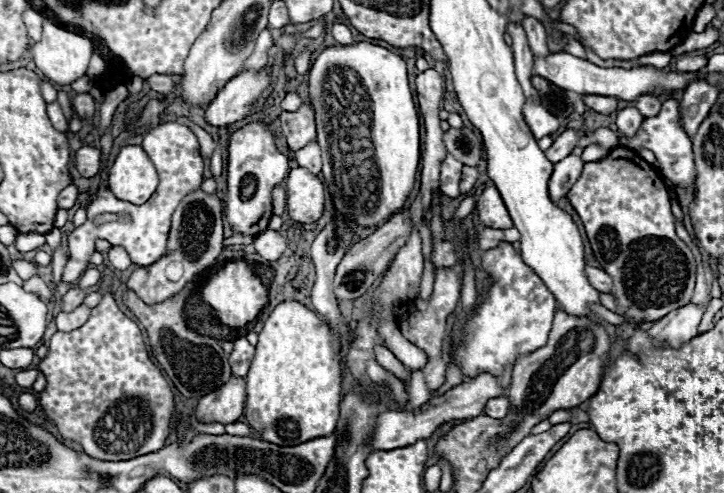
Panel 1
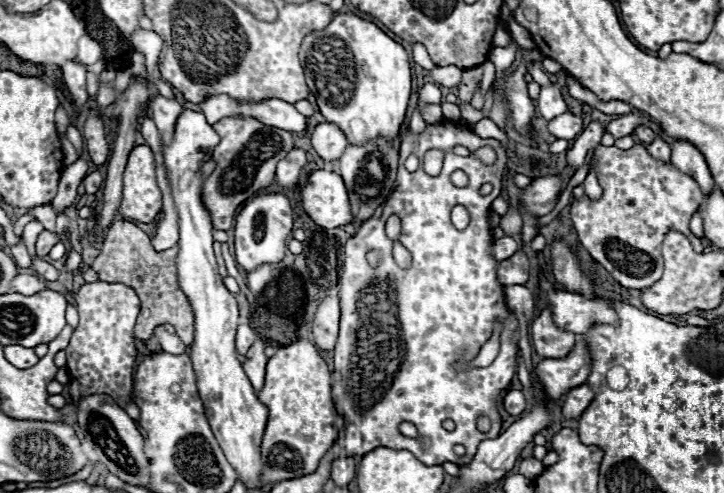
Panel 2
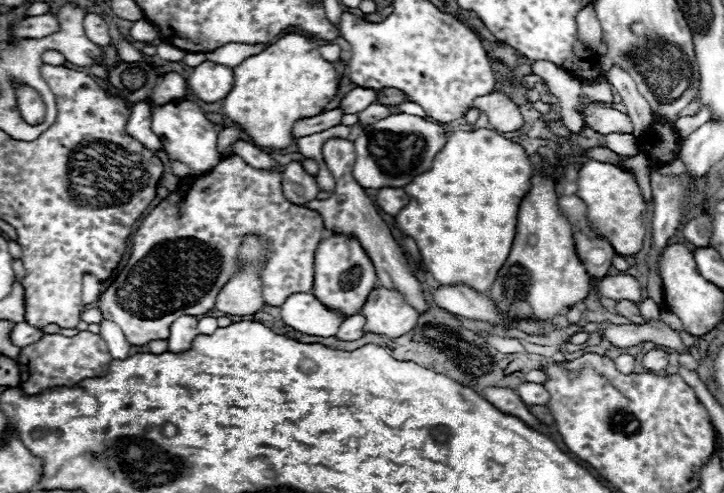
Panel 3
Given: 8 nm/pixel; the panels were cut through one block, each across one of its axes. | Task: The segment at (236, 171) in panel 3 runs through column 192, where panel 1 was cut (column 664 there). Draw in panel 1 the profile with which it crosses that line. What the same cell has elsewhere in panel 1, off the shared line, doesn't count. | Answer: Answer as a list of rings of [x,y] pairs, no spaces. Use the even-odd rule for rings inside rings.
[[[618,146],[610,150],[606,158],[598,162],[588,162],[578,182],[570,188],[568,200],[578,212],[586,228],[596,260],[614,278],[612,296],[618,298],[618,306],[622,306],[624,316],[640,322],[650,322],[650,320],[660,320],[668,312],[690,304],[694,280],[696,280],[694,256],[690,248],[676,236],[674,216],[672,216],[670,196],[668,196],[668,186],[664,182],[664,176],[656,172],[652,164],[642,160],[638,152]]]

